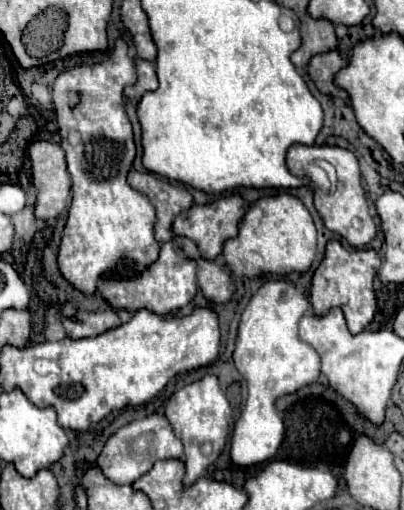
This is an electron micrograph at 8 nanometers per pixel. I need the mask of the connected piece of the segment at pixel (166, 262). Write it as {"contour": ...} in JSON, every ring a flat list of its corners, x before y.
{"contour":[[168,241,160,249,160,257,148,265,142,273,132,277,120,277,116,271,110,277,100,277,98,291,112,305,128,311,148,309,158,315,166,315,174,309,182,309,196,295,196,261,188,259,182,249,174,249,174,241]]}

